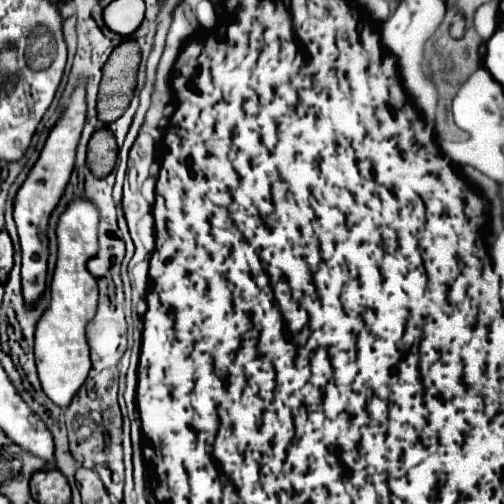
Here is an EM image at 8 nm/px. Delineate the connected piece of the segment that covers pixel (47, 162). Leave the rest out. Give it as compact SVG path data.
M83 84L77 86L77 90L71 96L71 102L67 106L67 110L63 112L63 116L59 118L59 122L55 124L55 128L51 130L43 152L39 156L39 160L35 162L33 170L29 172L27 180L23 182L23 186L17 192L15 198L15 224L17 224L17 232L19 232L19 242L21 242L21 254L23 254L23 266L21 266L21 290L23 290L23 300L27 306L33 306L39 302L39 298L45 292L47 286L47 258L49 258L49 238L47 238L47 226L49 226L49 218L53 214L53 210L57 208L69 176L73 172L73 162L75 162L75 148L79 144L79 136L83 130L83 122L85 122L85 88Z

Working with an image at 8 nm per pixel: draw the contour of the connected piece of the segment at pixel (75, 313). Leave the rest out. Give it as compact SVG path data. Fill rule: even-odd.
M73 200L57 224L59 258L51 280L51 304L35 330L35 362L43 392L59 408L67 408L85 382L91 360L85 340L85 326L97 312L97 282L87 270L87 262L97 254L99 212L87 200Z

